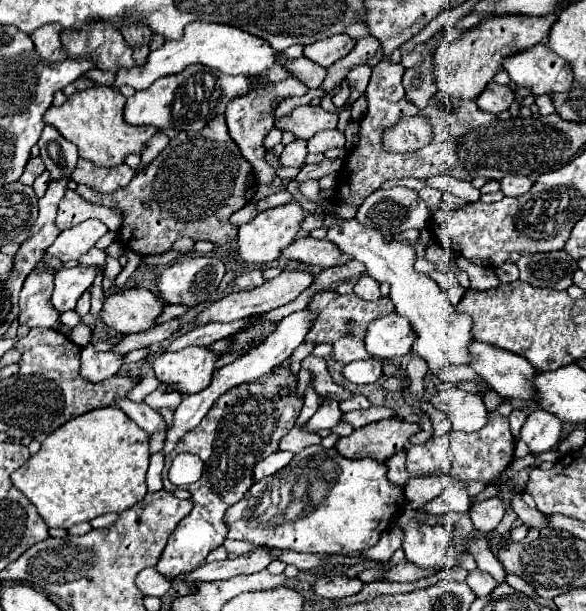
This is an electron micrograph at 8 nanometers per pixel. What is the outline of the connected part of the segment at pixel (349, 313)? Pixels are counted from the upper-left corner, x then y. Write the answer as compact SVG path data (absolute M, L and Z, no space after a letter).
M323 291L323 293L317 293L311 303L309 303L311 309L317 311L317 319L311 327L311 331L307 333L307 341L315 341L315 343L333 343L337 341L339 337L351 333L351 335L359 335L359 337L365 337L365 331L367 331L367 325L381 317L381 315L387 315L393 311L393 303L389 297L381 297L379 301L363 301L359 299L357 295L339 295L335 291Z

